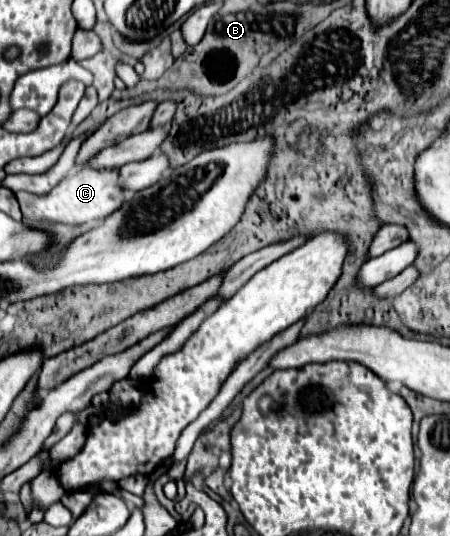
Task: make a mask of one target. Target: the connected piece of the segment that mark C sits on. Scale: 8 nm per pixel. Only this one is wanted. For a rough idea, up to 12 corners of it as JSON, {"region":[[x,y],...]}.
{"region":[[84,166],[44,196],[16,192],[28,222],[94,224],[124,204],[118,168]]}

